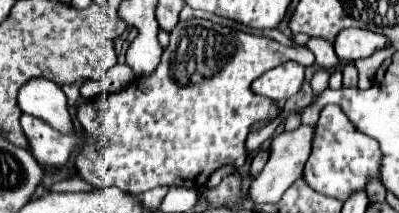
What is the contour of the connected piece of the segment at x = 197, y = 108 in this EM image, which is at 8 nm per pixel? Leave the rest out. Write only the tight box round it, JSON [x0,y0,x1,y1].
[75,18,315,194]

